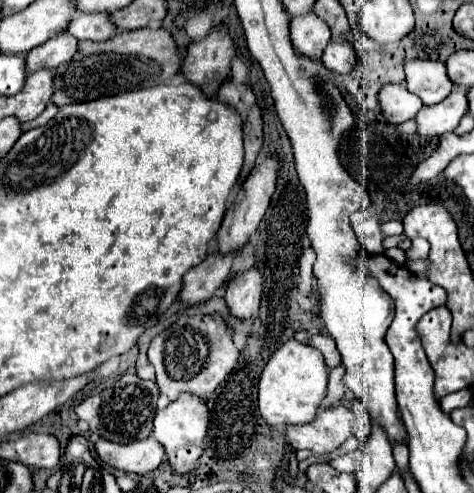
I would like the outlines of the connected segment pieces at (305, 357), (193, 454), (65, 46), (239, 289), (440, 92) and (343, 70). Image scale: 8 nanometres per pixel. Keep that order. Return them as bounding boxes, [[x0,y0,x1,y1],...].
[[259,338,329,426],[153,394,209,476],[25,32,77,74],[225,268,263,320],[405,60,451,104],[321,40,355,74]]

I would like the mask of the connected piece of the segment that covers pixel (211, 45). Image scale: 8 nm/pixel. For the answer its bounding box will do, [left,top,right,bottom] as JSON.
[179,30,235,98]

